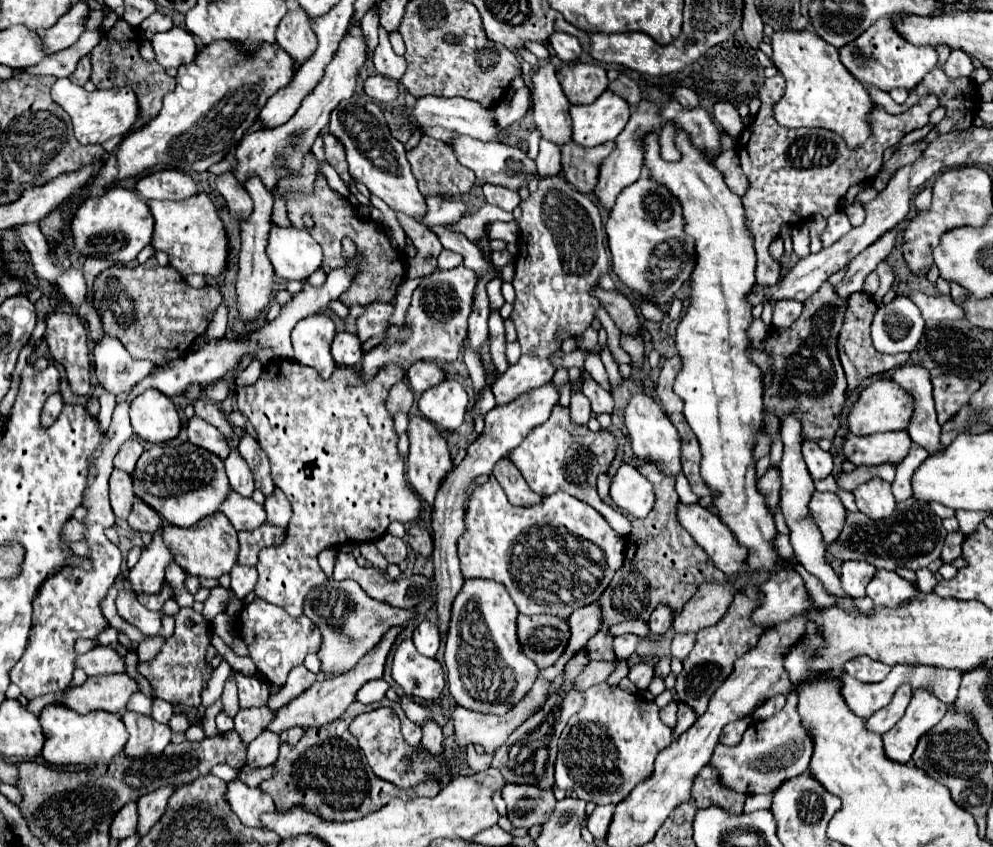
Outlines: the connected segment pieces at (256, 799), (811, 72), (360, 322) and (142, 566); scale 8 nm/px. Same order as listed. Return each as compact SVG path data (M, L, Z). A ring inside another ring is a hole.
M240 780L228 782L226 800L230 802L234 814L248 828L264 828L260 816L266 812L276 812L276 806L268 794L264 794L260 788L248 788Z
M814 30L774 32L772 60L786 78L786 92L772 108L780 126L832 130L844 138L850 150L858 150L872 136L870 112L874 102L868 90L850 78L850 72L838 58L838 50L814 34Z
M374 302L374 304L366 306L366 314L356 320L358 338L362 342L366 342L368 338L386 332L390 326L392 314L394 314L394 306L386 304L386 302Z
M160 524L158 530L154 532L152 542L146 546L146 552L142 552L140 560L128 574L136 594L140 594L140 592L160 594L166 566L172 562L174 562L174 554L166 548L166 544L162 540L162 524Z

